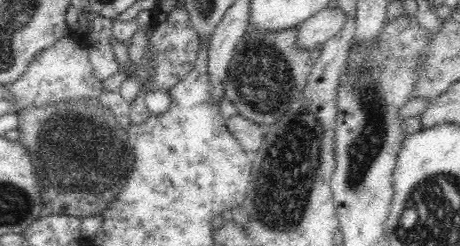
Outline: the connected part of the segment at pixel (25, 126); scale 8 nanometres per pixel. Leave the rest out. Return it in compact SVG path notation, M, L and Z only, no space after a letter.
M99 98L72 99L20 110L17 129L18 140L30 152L31 162L39 174L42 202L56 215L75 215L79 218L99 215L126 185L126 178L133 170L135 153L127 130L116 121L114 114L101 104Z

